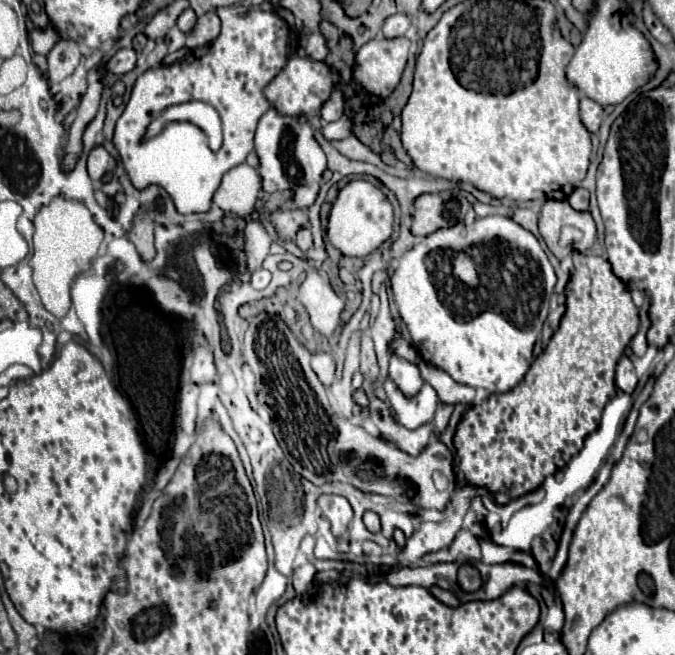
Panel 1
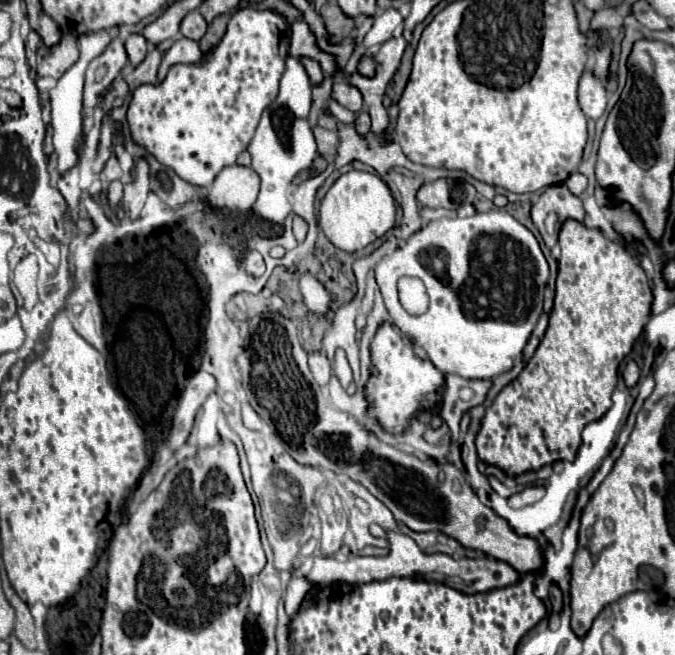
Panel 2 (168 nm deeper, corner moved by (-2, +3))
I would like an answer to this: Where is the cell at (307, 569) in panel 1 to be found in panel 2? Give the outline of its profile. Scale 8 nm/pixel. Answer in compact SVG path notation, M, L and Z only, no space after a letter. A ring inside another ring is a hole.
M292 576L286 588L286 596L284 596L284 604L286 604L286 614L292 618L298 608L300 602L304 600L304 594L310 590L310 582L304 576Z

